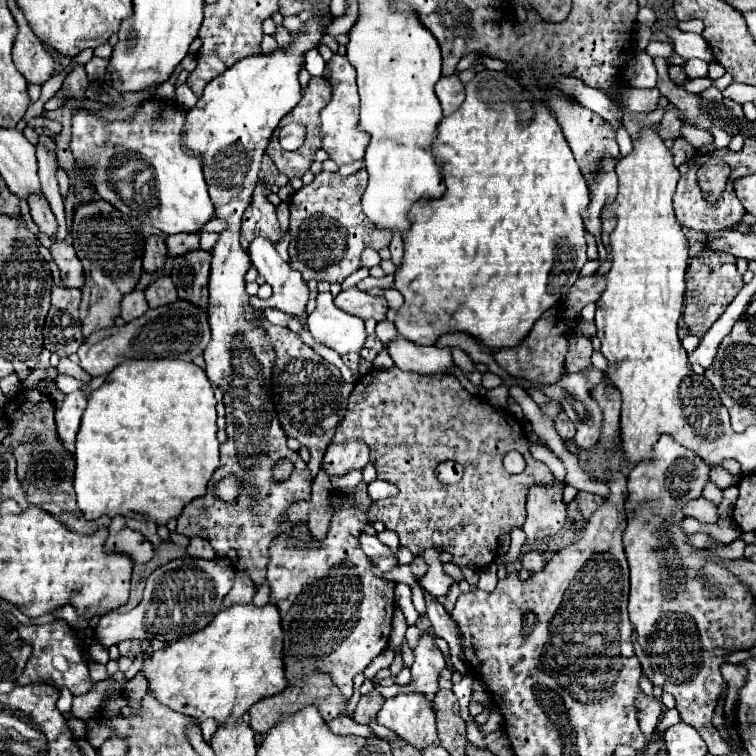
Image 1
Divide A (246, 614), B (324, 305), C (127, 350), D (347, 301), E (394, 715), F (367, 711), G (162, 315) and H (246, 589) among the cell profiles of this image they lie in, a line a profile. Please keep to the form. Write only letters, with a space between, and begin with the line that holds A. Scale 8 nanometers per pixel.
A
B
C G
D
E
F
H

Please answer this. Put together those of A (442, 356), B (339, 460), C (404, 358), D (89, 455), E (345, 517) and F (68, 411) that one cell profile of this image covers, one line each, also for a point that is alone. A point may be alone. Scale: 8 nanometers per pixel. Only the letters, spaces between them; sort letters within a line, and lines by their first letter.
A C
B
D
E
F

